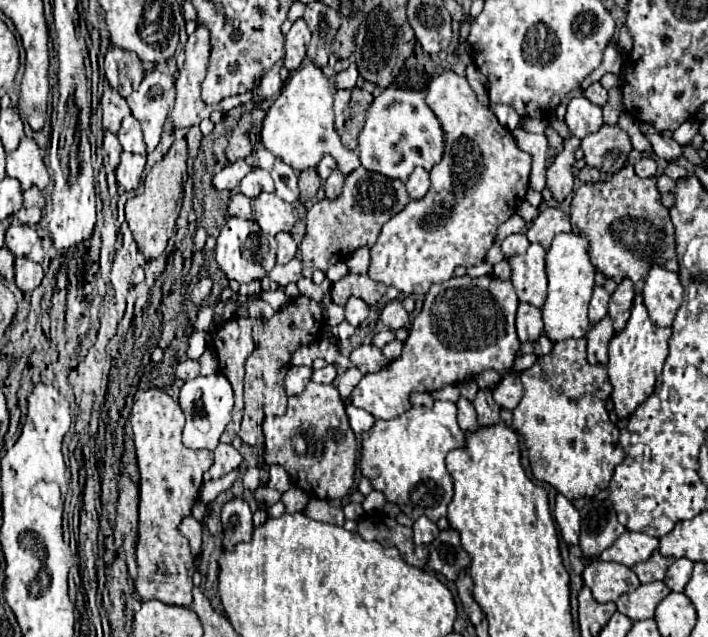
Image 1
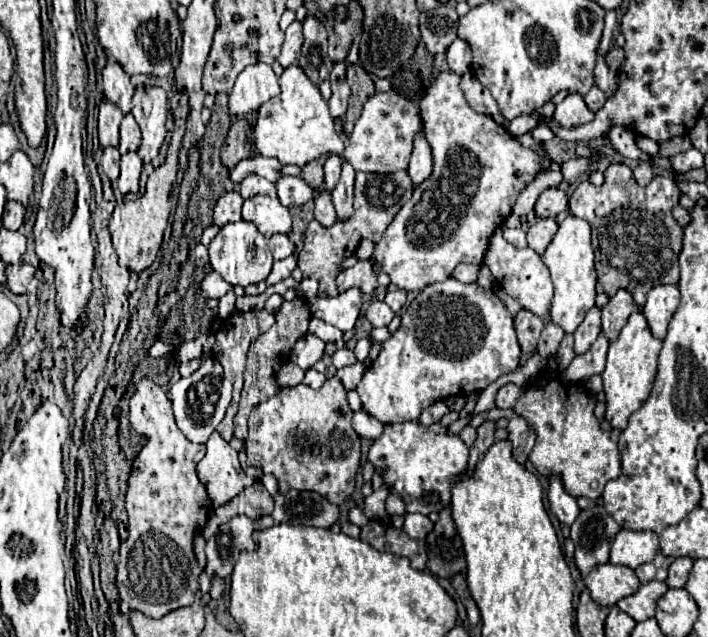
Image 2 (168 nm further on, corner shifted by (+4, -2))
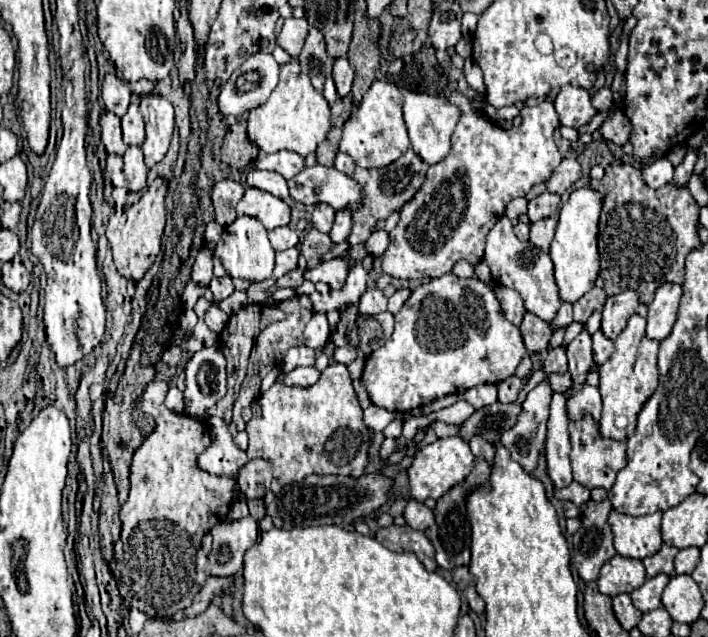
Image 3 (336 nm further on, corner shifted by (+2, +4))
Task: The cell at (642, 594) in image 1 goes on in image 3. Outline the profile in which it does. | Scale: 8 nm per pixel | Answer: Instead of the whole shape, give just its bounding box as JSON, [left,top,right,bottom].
[630,574,668,612]

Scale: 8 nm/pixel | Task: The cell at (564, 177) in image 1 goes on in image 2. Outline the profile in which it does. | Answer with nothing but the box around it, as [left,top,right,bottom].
[534,188,568,218]

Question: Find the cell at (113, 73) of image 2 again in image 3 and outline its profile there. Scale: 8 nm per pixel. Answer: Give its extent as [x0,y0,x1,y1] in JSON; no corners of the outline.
[102,74,130,116]

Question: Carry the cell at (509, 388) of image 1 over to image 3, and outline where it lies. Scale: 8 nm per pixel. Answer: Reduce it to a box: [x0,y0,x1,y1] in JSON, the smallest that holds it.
[498,376,522,404]

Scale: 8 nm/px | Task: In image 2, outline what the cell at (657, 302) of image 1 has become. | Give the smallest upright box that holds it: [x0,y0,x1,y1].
[642,286,680,340]

